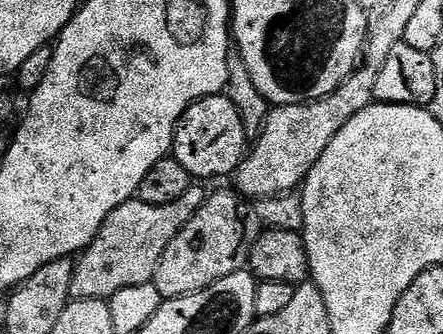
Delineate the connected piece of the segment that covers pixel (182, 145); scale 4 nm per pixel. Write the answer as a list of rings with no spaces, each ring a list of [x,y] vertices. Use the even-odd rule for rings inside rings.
[[[227,95],[204,97],[195,101],[176,125],[176,137],[172,141],[172,153],[193,179],[200,177],[224,177],[235,174],[246,156],[246,136],[239,111]]]

